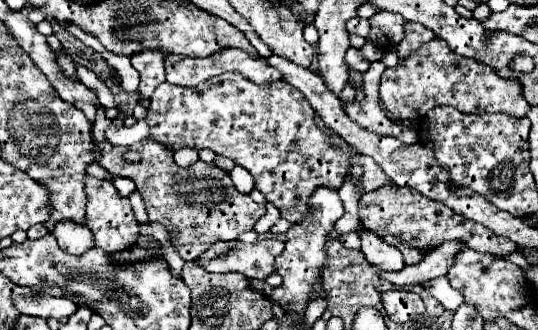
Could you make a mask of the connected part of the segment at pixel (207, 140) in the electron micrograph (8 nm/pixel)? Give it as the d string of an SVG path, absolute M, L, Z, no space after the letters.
M237 73L209 79L199 83L199 87L179 87L163 81L151 95L151 115L147 115L145 121L151 127L151 137L165 143L173 151L181 147L207 147L245 167L253 175L255 187L259 187L265 199L273 203L291 223L299 223L301 215L305 215L305 203L313 193L313 187L339 187L349 167L347 155L335 151L325 139L325 133L313 123L313 107L305 95L281 81L255 85Z

